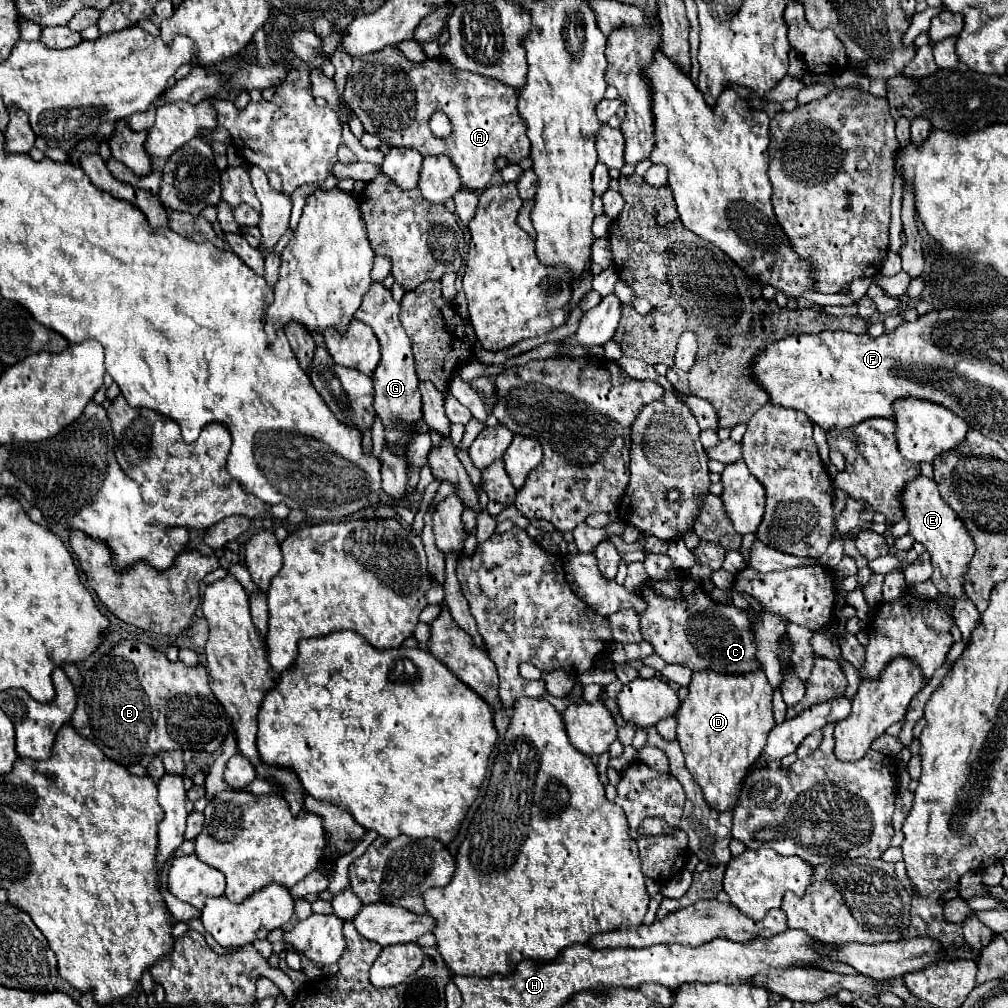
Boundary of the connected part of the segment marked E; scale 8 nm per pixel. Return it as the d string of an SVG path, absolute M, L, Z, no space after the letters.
M917 477L915 481L907 483L903 489L903 509L905 509L905 519L909 521L909 533L913 535L915 541L923 543L925 549L931 555L933 561L933 577L931 581L939 589L939 593L949 595L953 599L965 597L963 591L963 581L965 573L969 567L969 561L973 559L975 553L975 543L971 541L969 531L965 531L963 521L953 513L953 509L941 499L937 483L927 477Z

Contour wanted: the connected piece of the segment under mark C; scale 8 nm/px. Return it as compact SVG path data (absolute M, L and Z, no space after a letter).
M681 573L679 579L671 581L651 581L641 595L649 605L641 615L641 635L667 663L689 667L693 673L709 669L743 675L761 669L749 615L737 607L721 607L713 603L699 591L699 585L689 579L687 573Z

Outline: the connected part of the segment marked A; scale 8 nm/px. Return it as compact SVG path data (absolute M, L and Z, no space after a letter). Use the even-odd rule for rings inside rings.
M395 47L353 59L353 69L343 91L349 109L361 119L363 129L373 135L377 135L377 99L381 105L385 105L385 99L387 105L389 99L399 99L399 111L393 111L391 119L393 129L379 129L379 139L389 147L417 149L423 157L447 155L457 167L461 185L471 191L489 187L497 171L497 157L505 157L509 163L519 163L523 157L529 157L531 145L525 123L517 113L517 95L515 87L485 75L461 71L445 59L425 59L423 63L407 61ZM435 111L443 111L453 123L453 131L445 139L433 135L429 129L429 119Z

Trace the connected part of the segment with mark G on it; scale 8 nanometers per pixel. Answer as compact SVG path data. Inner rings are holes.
M371 283L371 289L363 297L363 303L359 311L355 313L357 321L367 323L375 337L381 343L381 361L373 373L373 383L375 383L375 411L383 421L385 427L385 445L395 451L399 441L403 441L407 435L405 449L411 443L411 433L421 421L421 395L419 395L419 379L415 375L415 365L413 365L413 355L411 355L411 341L399 321L399 311L401 305L393 301L391 291L385 289L381 283Z

